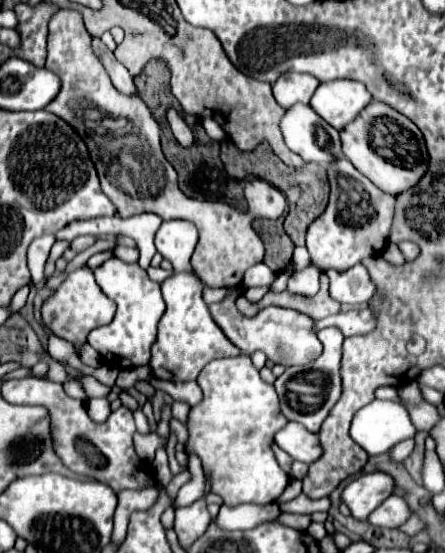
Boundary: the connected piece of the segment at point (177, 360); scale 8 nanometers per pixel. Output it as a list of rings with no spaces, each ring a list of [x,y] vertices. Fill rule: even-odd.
[[[175,273],[173,277],[161,283],[167,309],[159,321],[159,333],[157,333],[157,341],[151,347],[151,361],[149,361],[153,375],[157,379],[195,381],[201,369],[209,361],[241,355],[239,349],[215,325],[207,309],[207,303],[201,297],[201,289],[203,289],[201,279],[191,273]]]

